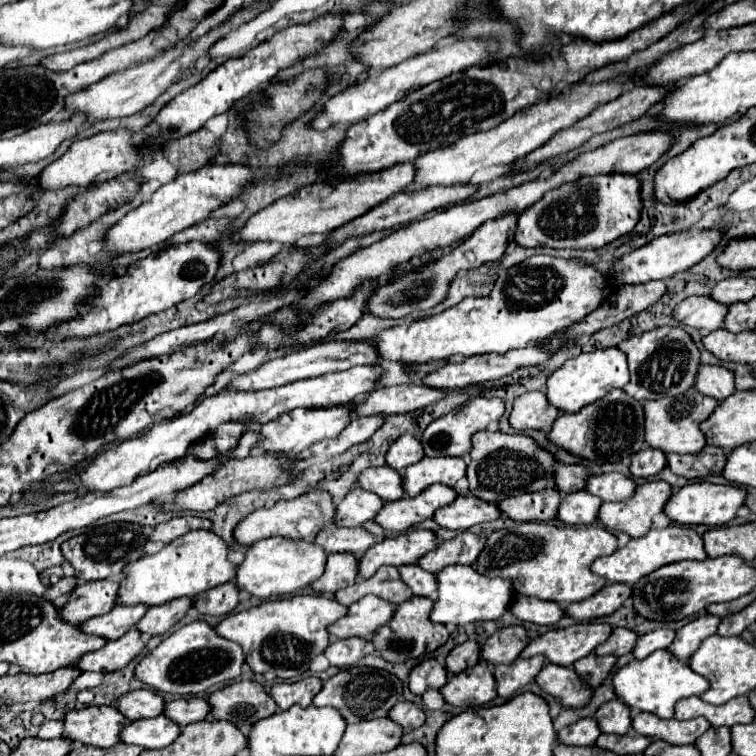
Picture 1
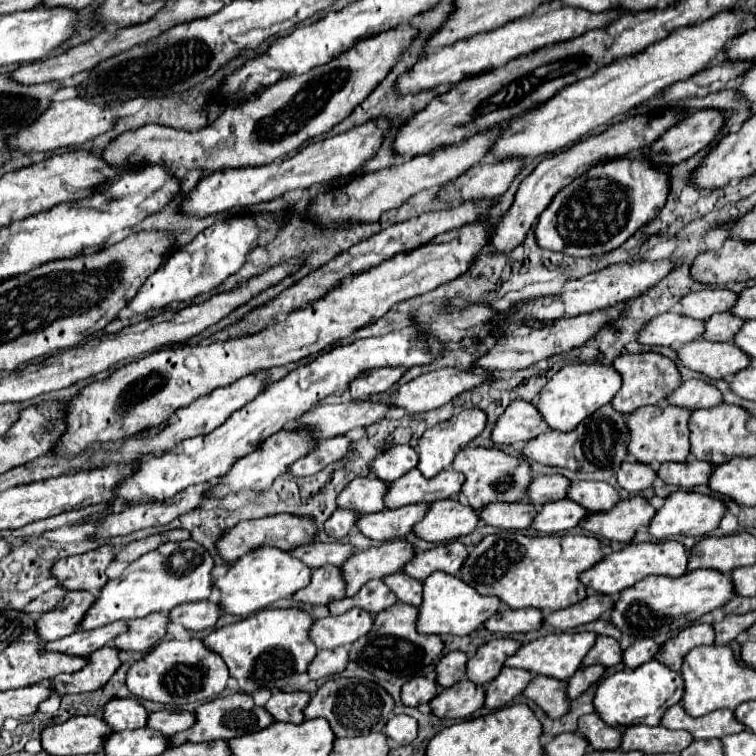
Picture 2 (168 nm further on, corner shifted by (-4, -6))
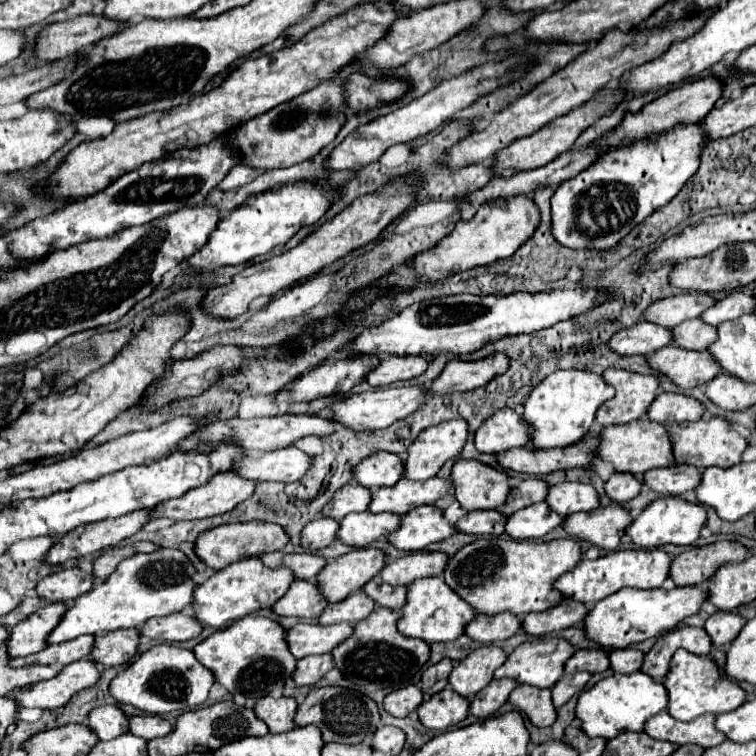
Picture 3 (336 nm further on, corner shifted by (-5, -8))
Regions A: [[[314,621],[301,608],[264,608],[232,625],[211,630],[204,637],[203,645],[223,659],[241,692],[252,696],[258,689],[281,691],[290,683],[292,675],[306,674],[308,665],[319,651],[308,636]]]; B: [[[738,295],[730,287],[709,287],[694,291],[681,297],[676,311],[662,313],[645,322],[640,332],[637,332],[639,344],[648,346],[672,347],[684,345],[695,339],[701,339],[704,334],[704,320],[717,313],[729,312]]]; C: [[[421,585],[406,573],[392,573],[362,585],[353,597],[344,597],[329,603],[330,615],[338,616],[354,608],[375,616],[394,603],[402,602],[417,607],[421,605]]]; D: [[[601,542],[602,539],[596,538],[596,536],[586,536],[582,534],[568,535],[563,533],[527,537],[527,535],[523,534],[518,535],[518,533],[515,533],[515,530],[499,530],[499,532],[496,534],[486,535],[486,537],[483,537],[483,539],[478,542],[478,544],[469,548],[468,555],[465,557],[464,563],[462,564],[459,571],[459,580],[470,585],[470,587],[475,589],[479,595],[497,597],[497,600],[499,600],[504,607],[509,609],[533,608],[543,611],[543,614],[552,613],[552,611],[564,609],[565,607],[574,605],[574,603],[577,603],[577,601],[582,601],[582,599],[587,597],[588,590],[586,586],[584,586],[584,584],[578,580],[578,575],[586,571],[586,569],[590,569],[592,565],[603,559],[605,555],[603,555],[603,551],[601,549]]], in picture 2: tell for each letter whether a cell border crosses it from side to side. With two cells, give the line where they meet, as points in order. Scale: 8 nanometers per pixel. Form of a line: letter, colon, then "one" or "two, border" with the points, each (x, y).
A: one
B: two, border (677, 309), (681, 314), (703, 320)
C: two, border (380, 580), (388, 590), (397, 601)
D: one

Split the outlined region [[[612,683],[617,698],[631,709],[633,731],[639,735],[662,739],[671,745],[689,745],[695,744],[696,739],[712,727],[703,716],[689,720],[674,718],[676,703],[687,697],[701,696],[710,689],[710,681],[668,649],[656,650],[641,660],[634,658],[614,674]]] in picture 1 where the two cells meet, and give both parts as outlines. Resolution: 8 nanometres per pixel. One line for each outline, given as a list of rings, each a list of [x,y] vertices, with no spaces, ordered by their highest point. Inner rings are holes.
[[[659,649],[644,659],[633,659],[619,669],[612,678],[618,699],[628,704],[632,713],[649,711],[661,719],[672,719],[676,703],[681,699],[701,696],[710,689],[710,681],[684,663],[668,649]]]
[[[649,711],[633,713],[632,727],[635,733],[648,736],[653,740],[662,739],[671,745],[695,744],[696,739],[706,733],[711,723],[703,716],[689,720],[676,718],[661,719]]]

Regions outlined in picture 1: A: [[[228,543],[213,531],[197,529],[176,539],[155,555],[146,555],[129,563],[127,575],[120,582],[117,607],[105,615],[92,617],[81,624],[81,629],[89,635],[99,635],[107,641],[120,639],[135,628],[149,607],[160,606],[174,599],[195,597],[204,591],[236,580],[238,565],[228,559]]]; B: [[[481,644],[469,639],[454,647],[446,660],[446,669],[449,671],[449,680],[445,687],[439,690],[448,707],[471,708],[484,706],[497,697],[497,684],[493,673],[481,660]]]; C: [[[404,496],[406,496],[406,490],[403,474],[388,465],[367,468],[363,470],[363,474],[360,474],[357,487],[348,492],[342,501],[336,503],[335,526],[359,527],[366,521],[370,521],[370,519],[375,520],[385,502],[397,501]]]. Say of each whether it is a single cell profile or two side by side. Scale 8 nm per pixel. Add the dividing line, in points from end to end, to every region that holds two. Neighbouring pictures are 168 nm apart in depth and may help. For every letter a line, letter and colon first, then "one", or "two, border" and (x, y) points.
A: two, border (117, 605), (142, 603), (148, 607)
B: two, border (481, 661), (468, 666), (456, 674), (450, 675)
C: two, border (357, 486), (372, 490), (385, 501)

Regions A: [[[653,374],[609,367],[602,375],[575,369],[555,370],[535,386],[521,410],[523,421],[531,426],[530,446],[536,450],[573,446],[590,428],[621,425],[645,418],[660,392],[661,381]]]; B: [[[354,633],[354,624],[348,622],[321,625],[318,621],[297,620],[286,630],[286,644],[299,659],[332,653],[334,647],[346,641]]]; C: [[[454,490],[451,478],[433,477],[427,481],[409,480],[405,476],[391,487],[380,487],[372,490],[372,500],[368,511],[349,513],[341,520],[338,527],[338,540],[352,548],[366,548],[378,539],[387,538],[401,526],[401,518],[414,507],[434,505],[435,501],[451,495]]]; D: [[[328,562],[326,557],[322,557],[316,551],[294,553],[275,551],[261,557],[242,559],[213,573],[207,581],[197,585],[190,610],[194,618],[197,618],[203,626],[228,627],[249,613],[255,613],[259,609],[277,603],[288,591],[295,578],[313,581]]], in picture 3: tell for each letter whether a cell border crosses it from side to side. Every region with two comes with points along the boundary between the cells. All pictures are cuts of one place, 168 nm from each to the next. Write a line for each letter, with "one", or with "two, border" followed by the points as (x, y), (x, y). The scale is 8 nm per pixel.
A: two, border (602, 375), (613, 388), (613, 395), (596, 410), (594, 416), (595, 424)
B: one
C: two, border (368, 511), (370, 510), (374, 513), (386, 511), (402, 515)
D: two, border (260, 557), (267, 566), (286, 566), (292, 572), (294, 578)

